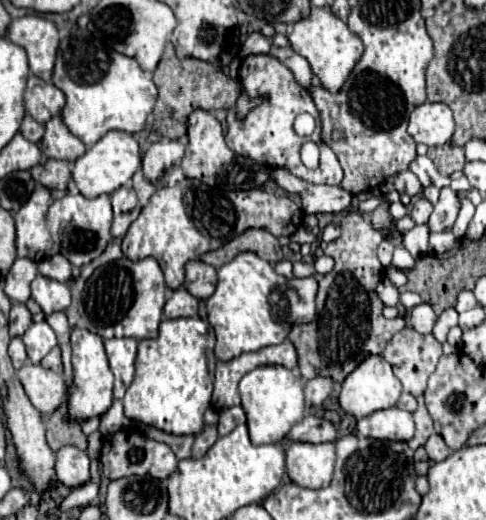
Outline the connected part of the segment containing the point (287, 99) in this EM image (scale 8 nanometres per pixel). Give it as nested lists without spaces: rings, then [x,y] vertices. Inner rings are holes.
[[[248,55],[240,63],[238,77],[240,77],[240,83],[242,83],[242,89],[244,89],[246,97],[254,99],[262,93],[268,93],[270,99],[262,105],[256,105],[254,109],[250,109],[250,113],[244,115],[244,117],[238,117],[236,109],[228,111],[228,117],[226,117],[226,123],[228,123],[226,145],[234,153],[250,157],[260,165],[284,167],[284,169],[288,169],[290,173],[294,173],[296,177],[300,177],[306,183],[340,185],[344,173],[342,173],[342,167],[340,167],[340,163],[338,163],[338,159],[336,159],[336,155],[332,153],[330,147],[328,147],[328,151],[320,151],[320,167],[318,169],[308,169],[300,161],[300,147],[302,147],[304,141],[320,143],[320,115],[318,115],[318,109],[314,107],[314,101],[312,101],[308,89],[300,87],[294,81],[294,75],[290,73],[290,69],[286,65],[282,65],[272,55]],[[300,113],[310,113],[316,119],[316,129],[310,137],[298,137],[292,129],[292,123],[294,123],[296,115],[300,115]]]

